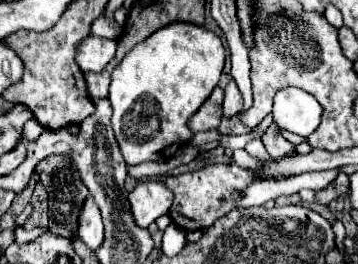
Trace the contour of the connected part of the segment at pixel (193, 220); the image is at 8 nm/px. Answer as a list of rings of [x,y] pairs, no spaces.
[[[212,163],[212,165],[206,165],[192,173],[166,177],[164,185],[174,193],[170,219],[186,231],[206,229],[216,219],[226,215],[232,207],[236,207],[236,201],[240,201],[244,197],[244,189],[250,187],[258,179],[264,179],[264,177],[252,169],[238,167],[236,163]]]

